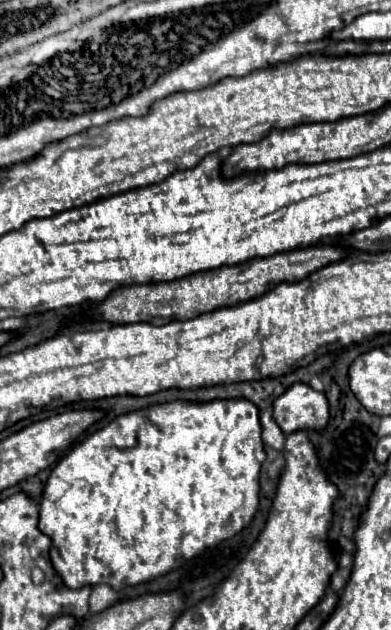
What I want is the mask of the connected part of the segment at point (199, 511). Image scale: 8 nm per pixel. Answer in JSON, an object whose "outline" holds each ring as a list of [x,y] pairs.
{"outline":[[[214,400],[208,404],[190,404],[190,402],[168,402],[160,406],[152,406],[146,410],[130,412],[112,420],[108,426],[96,430],[94,434],[86,436],[80,444],[76,444],[52,470],[42,500],[40,500],[40,524],[38,528],[52,540],[50,546],[50,560],[54,570],[60,574],[68,588],[84,588],[84,586],[98,586],[110,584],[116,592],[128,584],[142,584],[154,578],[160,578],[184,562],[192,560],[194,556],[202,554],[206,548],[218,546],[220,542],[236,536],[246,524],[246,516],[258,510],[258,494],[260,494],[260,468],[266,458],[264,444],[260,438],[262,426],[258,418],[258,408],[248,400]]]}

